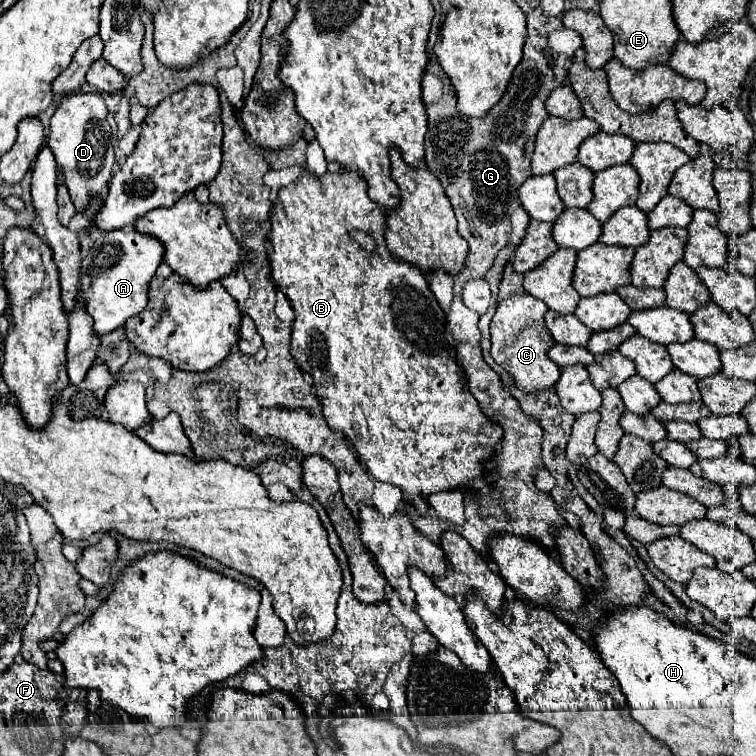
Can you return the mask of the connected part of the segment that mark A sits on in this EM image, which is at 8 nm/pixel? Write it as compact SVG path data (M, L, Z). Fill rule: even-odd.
M111 230L101 244L93 242L89 254L81 260L81 298L93 318L97 334L113 332L123 326L127 318L139 314L147 304L149 282L153 280L159 264L163 262L165 246L149 234L133 230Z

